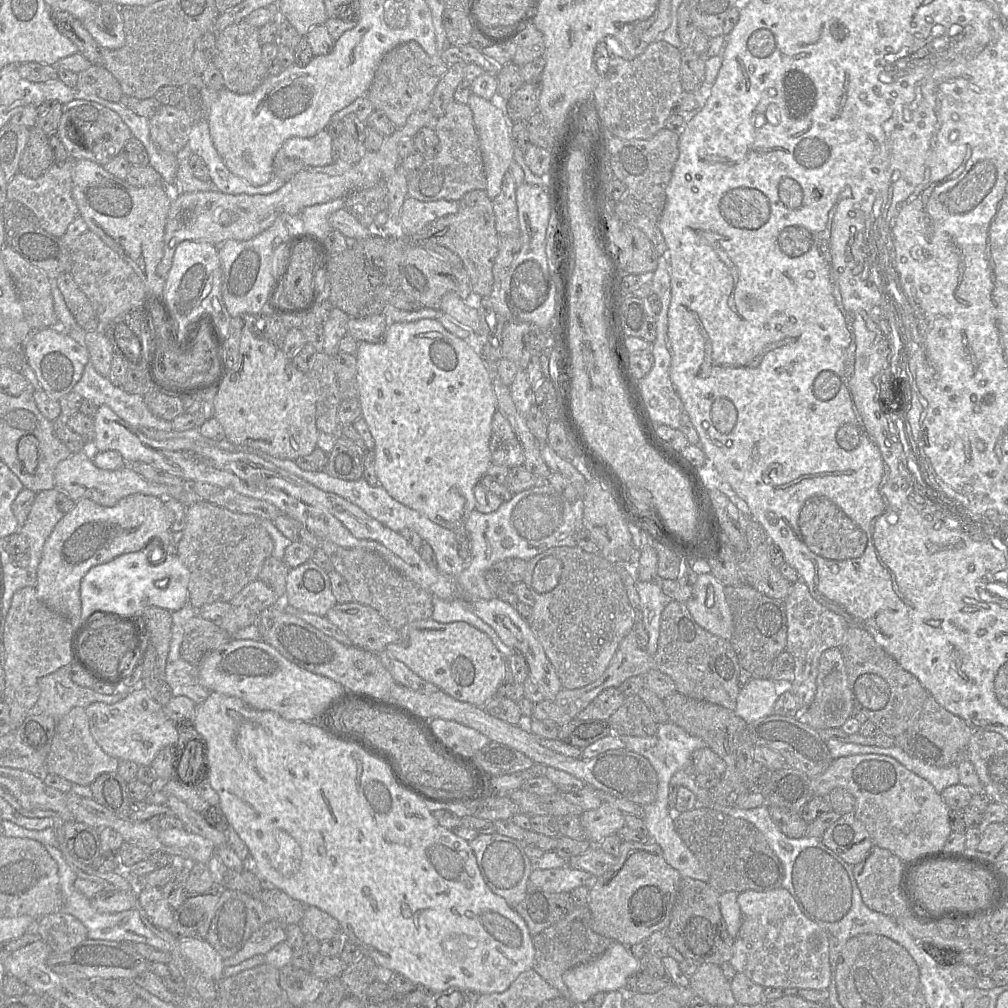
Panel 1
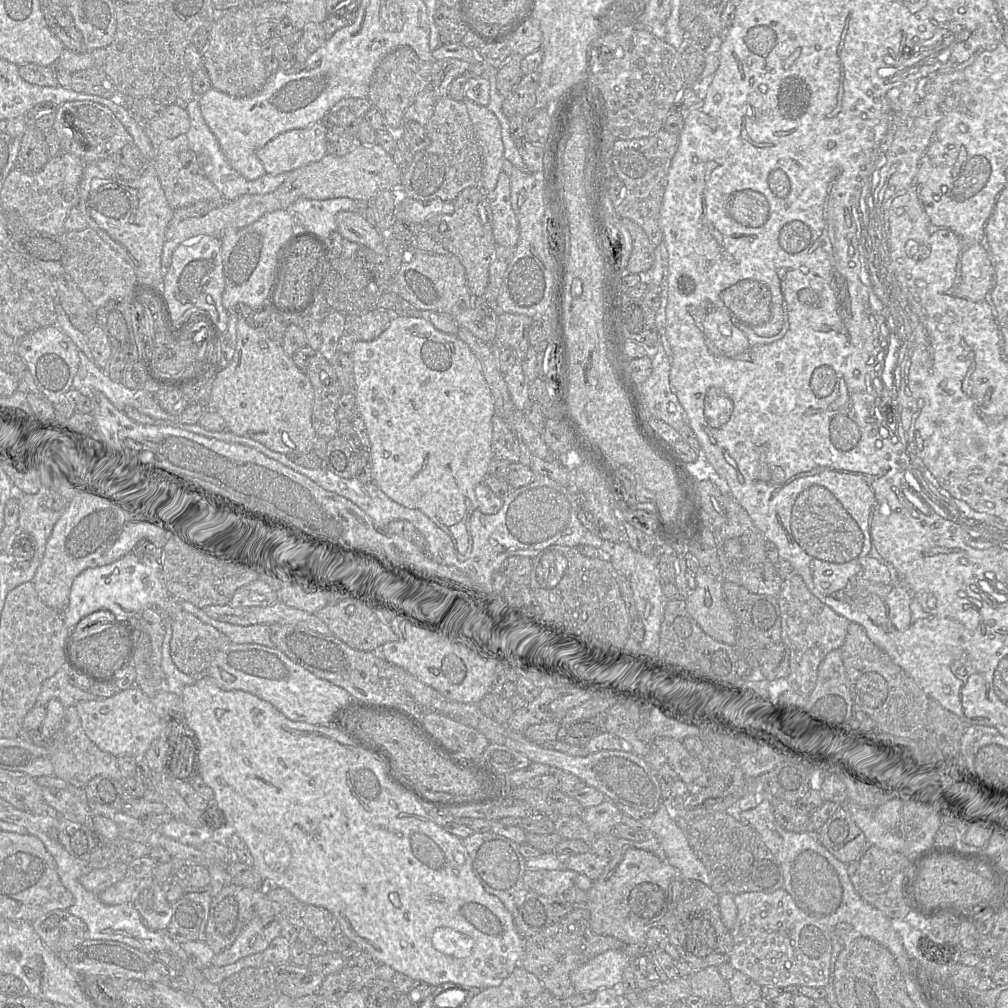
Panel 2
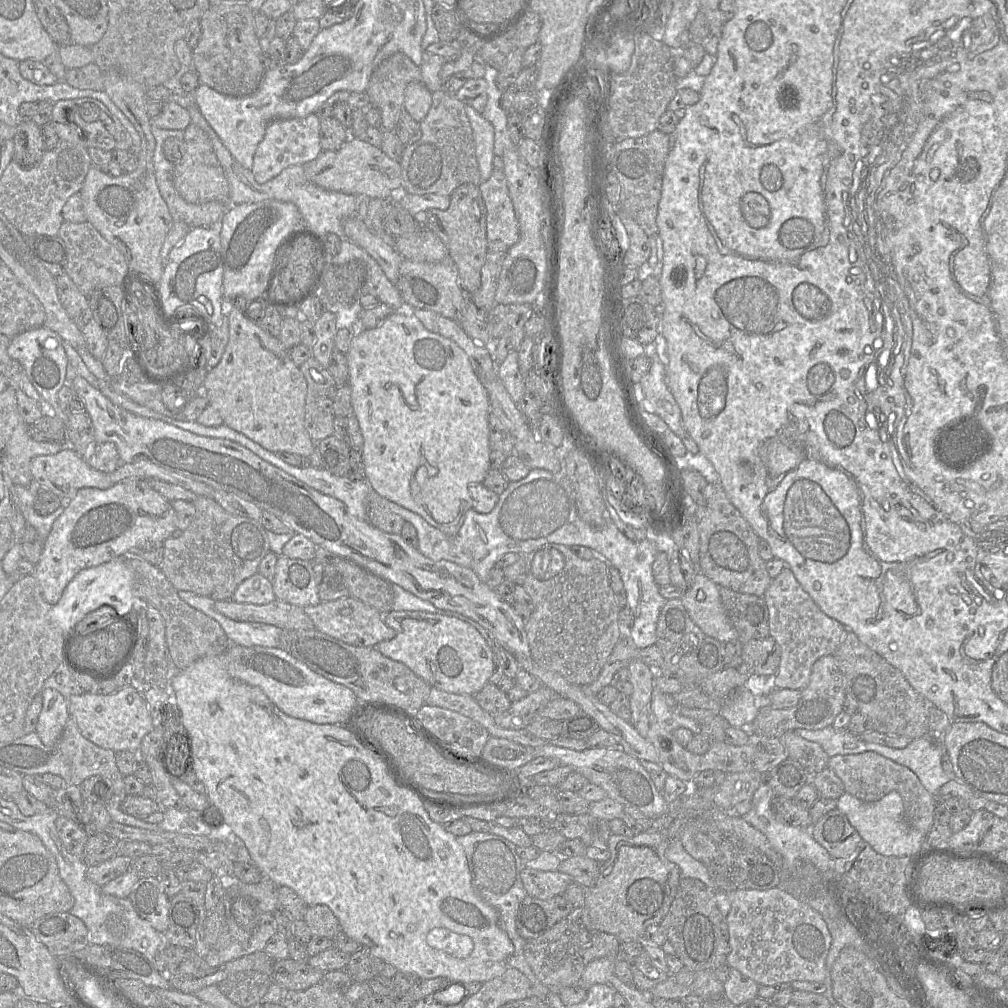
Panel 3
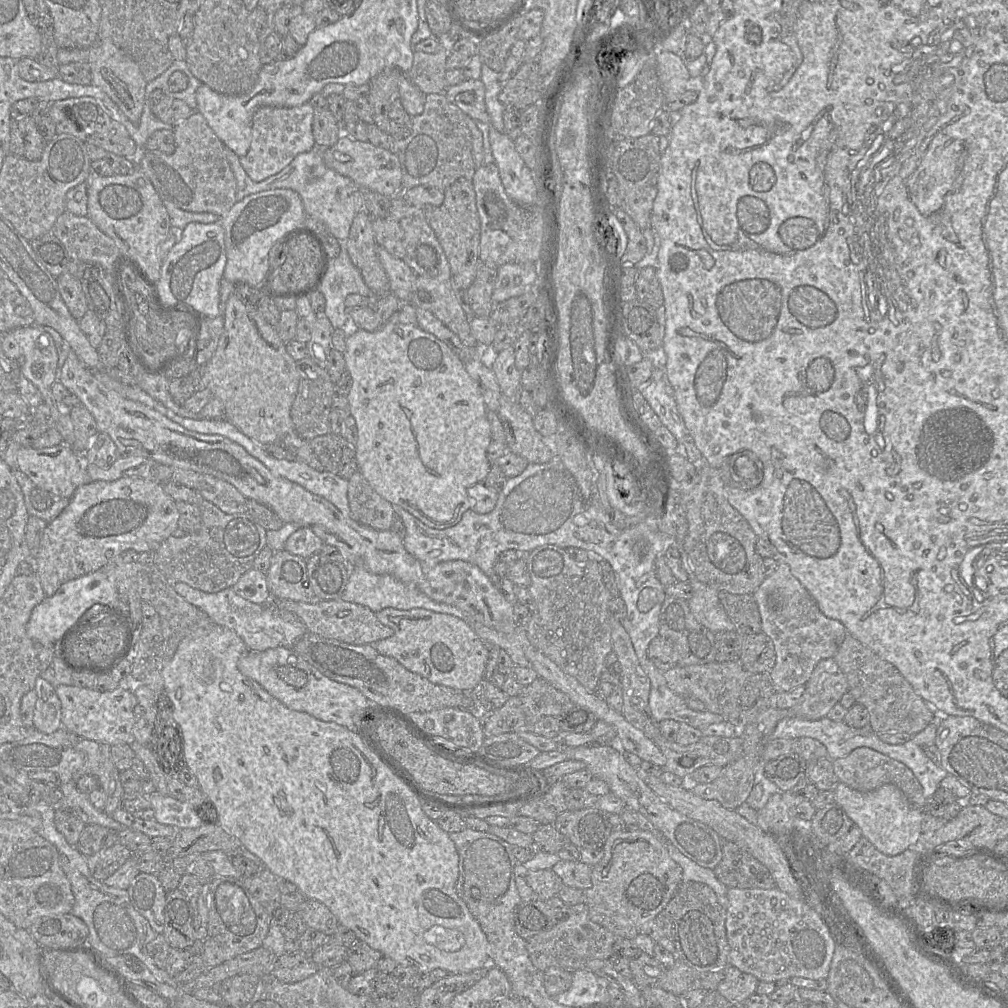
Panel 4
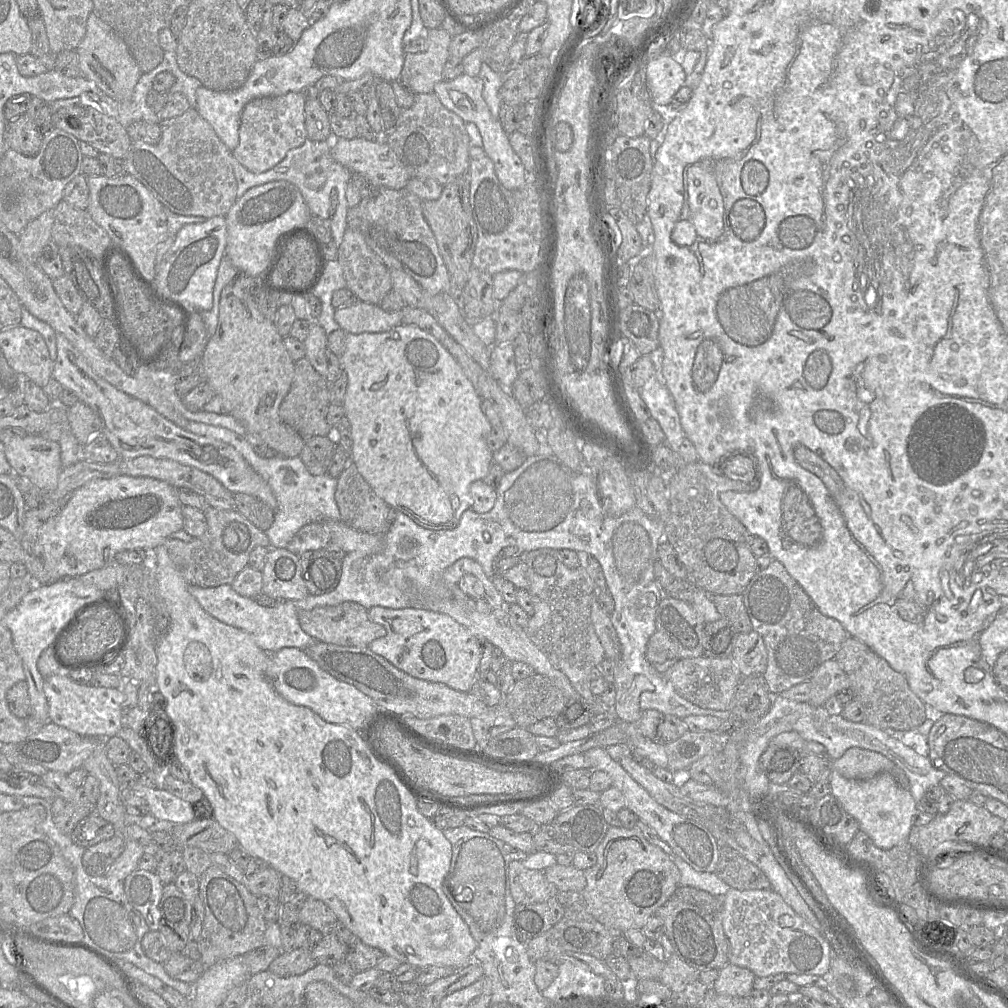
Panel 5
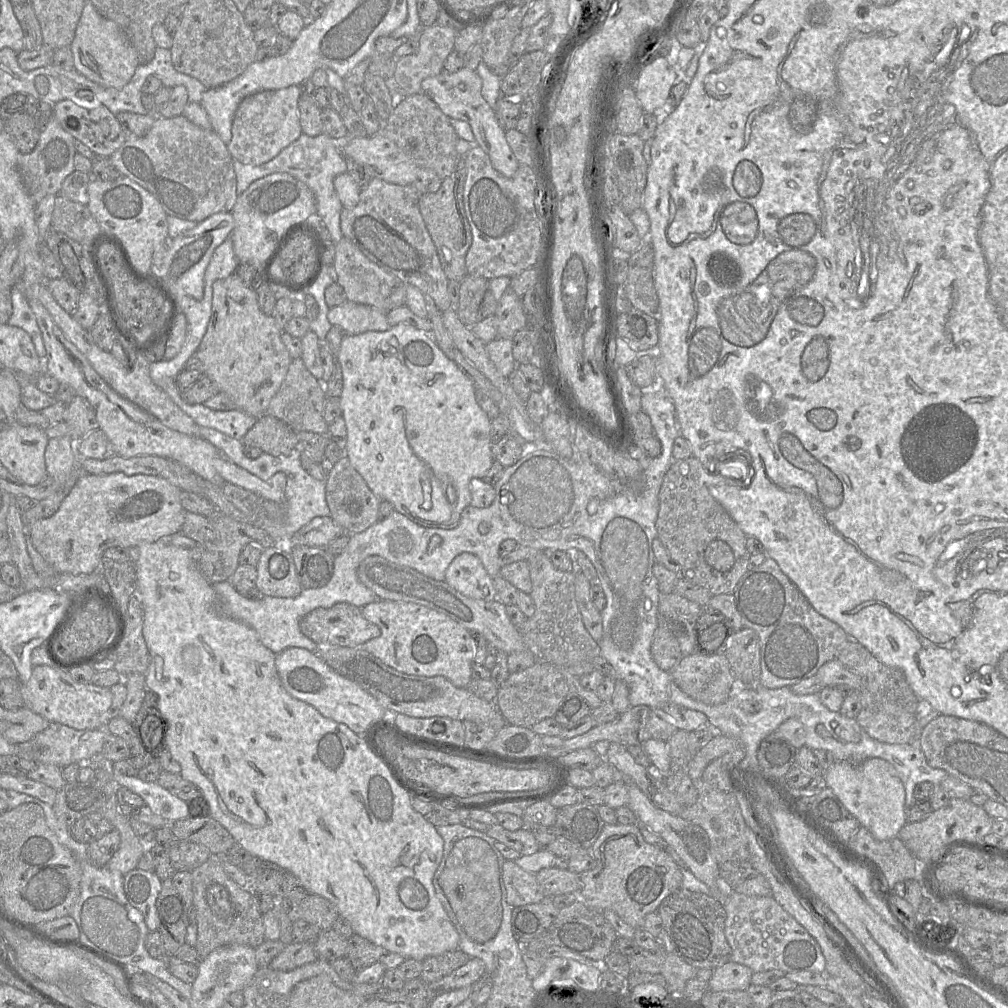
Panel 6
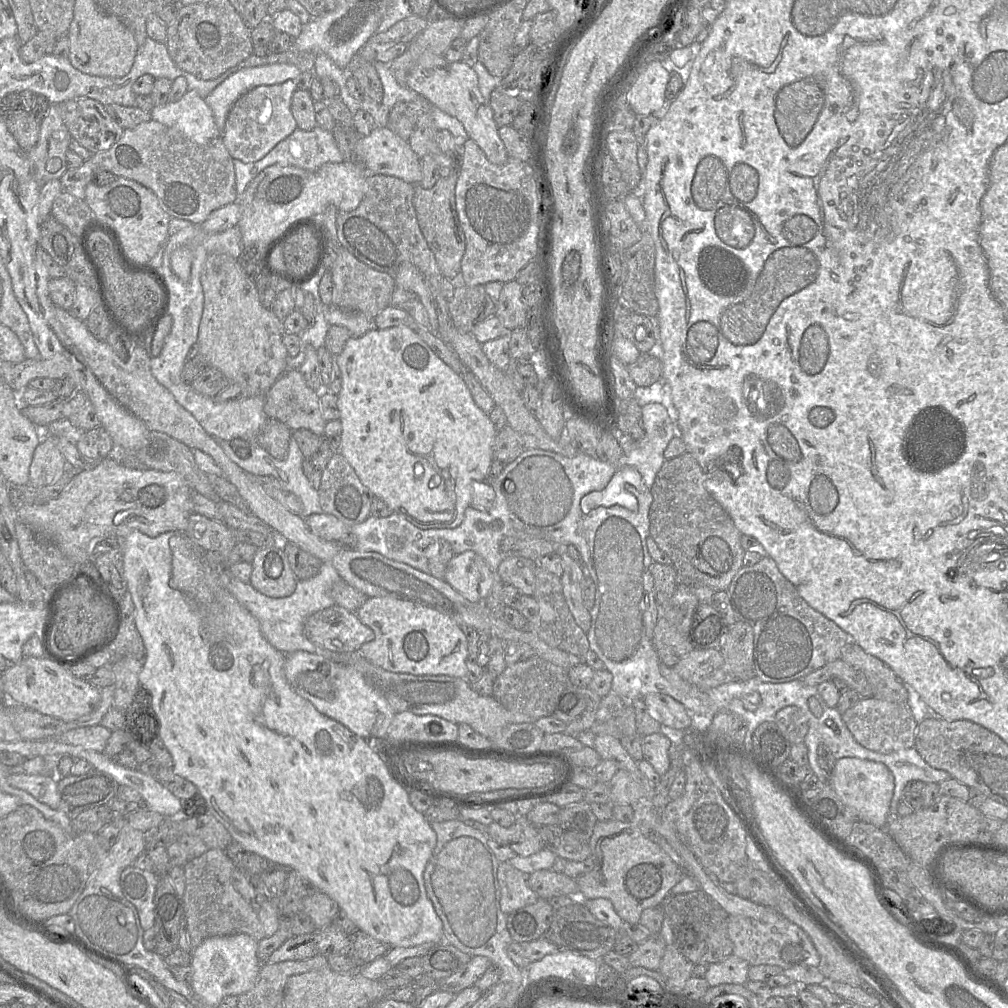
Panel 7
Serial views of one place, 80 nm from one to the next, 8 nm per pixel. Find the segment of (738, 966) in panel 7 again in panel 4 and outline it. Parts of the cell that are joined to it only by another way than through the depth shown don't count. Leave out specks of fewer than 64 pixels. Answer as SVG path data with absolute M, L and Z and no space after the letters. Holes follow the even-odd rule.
M727 965L725 977L717 985L716 991L729 1001L744 1002L749 996L756 993L758 982L753 975L742 972L732 965Z

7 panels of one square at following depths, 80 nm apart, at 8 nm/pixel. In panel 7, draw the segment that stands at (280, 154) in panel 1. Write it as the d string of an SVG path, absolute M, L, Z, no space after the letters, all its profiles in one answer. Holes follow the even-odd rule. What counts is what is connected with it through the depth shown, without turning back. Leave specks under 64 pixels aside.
M287 80L281 84L255 87L236 100L222 131L223 143L232 158L244 163L256 162L297 128L291 112L291 99L295 90L297 86L294 81Z

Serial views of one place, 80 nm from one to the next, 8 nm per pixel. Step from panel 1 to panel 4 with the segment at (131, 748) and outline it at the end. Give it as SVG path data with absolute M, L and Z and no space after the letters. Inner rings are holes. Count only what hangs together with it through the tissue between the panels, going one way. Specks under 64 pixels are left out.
M59 685L55 688L61 703L62 728L84 738L108 745L131 744L137 698L133 685L121 685L112 691L98 691L75 685Z

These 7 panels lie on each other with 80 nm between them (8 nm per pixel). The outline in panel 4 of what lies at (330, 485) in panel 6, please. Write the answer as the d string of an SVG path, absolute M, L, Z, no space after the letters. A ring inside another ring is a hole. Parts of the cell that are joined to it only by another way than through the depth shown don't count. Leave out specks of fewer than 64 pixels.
M359 471L348 479L347 497L351 519L375 530L391 530L396 515L392 504L382 498Z

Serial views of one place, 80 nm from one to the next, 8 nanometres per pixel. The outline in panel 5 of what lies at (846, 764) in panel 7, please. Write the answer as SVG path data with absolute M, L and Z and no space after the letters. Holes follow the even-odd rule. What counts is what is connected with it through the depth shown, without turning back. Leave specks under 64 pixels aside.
M832 770L829 785L831 794L841 803L845 812L857 821L859 829L868 835L876 847L889 850L908 842L918 804L909 789L901 787L892 775L883 772L870 779L855 780Z

